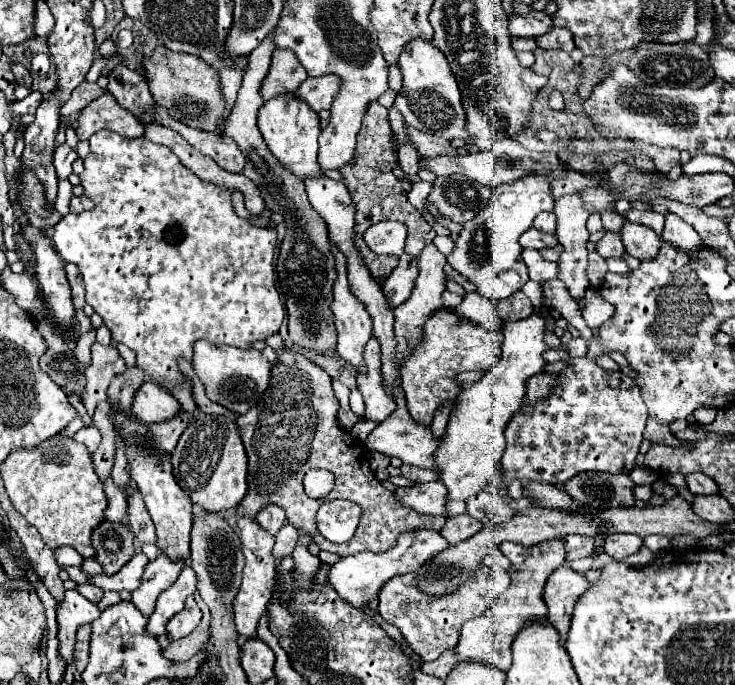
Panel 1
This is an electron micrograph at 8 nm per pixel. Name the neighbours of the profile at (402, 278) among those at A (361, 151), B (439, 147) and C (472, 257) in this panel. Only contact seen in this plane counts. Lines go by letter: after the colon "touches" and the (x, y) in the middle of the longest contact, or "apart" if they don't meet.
A: touches (394, 268)
B: apart
C: apart

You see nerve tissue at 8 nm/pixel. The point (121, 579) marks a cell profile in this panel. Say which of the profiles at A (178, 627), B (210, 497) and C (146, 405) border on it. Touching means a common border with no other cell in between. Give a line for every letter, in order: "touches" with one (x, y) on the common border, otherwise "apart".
A: apart
B: apart
C: apart

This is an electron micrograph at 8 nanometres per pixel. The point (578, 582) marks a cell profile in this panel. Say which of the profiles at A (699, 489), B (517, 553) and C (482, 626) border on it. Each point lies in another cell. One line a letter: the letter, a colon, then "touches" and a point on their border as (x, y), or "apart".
A: apart
B: apart
C: touches (543, 590)

